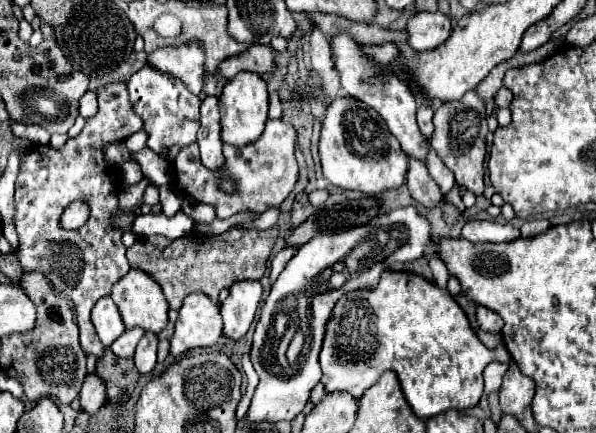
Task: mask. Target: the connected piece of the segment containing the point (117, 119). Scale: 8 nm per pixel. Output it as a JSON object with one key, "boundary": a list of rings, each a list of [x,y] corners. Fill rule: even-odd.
{"boundary":[[[110,83],[106,87],[98,89],[98,113],[90,119],[86,119],[86,127],[84,131],[74,137],[68,139],[66,147],[56,151],[52,147],[34,147],[28,155],[24,155],[22,159],[22,169],[20,175],[16,179],[16,231],[20,237],[20,245],[18,245],[18,263],[24,271],[42,271],[50,277],[54,289],[64,295],[66,299],[74,301],[76,305],[76,315],[78,315],[78,327],[80,327],[80,345],[84,349],[84,353],[94,355],[94,357],[102,357],[106,347],[102,347],[94,325],[90,321],[90,311],[94,307],[94,303],[106,295],[110,295],[112,285],[116,281],[120,281],[128,271],[128,259],[126,259],[126,247],[122,245],[120,237],[122,233],[118,229],[112,227],[110,223],[110,213],[118,207],[118,183],[114,183],[114,171],[108,167],[106,159],[104,159],[104,145],[108,141],[124,141],[126,137],[130,137],[132,133],[142,129],[142,119],[138,115],[134,115],[130,101],[128,101],[128,91],[126,91],[126,83]],[[76,199],[84,199],[90,205],[90,219],[84,227],[76,229],[76,231],[66,231],[60,227],[60,215],[62,211]]]}

